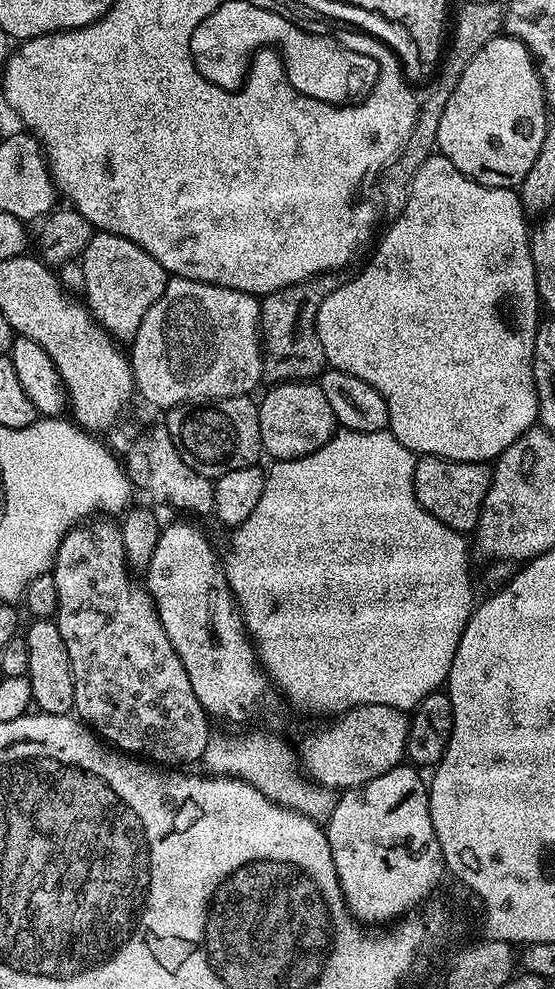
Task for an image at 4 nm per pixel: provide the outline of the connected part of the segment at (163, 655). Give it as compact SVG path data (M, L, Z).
M99 520L69 529L60 543L56 552L56 563L50 569L54 578L54 586L58 586L58 606L54 622L58 626L58 634L62 634L62 642L66 642L66 654L70 658L70 670L74 678L74 712L79 719L89 725L101 740L111 747L129 753L137 758L147 758L160 766L188 766L203 761L204 751L208 749L210 731L208 732L209 713L198 702L194 694L194 686L190 686L190 678L186 678L186 666L178 658L174 646L170 646L170 638L166 638L166 630L162 630L162 622L156 613L156 606L152 603L151 596L143 587L132 589L129 580L130 571L124 561L123 534L116 524L106 524Z

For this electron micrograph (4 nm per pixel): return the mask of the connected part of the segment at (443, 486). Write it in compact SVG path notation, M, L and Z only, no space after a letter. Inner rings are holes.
M420 456L416 461L414 482L416 501L438 522L450 526L454 531L468 534L473 531L480 517L486 494L492 485L492 469L487 463L448 460L444 456Z

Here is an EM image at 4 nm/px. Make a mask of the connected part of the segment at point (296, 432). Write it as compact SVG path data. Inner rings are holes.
M285 382L272 384L264 397L259 397L260 446L265 453L272 455L273 461L293 460L306 454L314 454L326 442L330 442L338 431L334 410L326 402L316 382Z

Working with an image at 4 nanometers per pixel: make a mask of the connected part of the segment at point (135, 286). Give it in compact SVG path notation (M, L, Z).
M109 232L93 235L79 257L79 264L80 276L84 279L83 299L93 320L117 341L131 341L138 326L142 326L142 318L146 318L146 310L162 298L170 279L168 273L146 250Z

